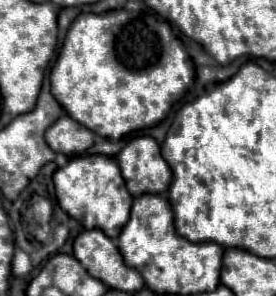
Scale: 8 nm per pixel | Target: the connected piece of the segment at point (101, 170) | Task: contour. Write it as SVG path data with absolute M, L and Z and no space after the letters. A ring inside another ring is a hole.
M84 155L72 157L66 167L54 173L56 199L60 207L86 229L100 229L112 239L116 239L130 217L132 195L126 189L126 181L120 175L116 159L106 155Z

